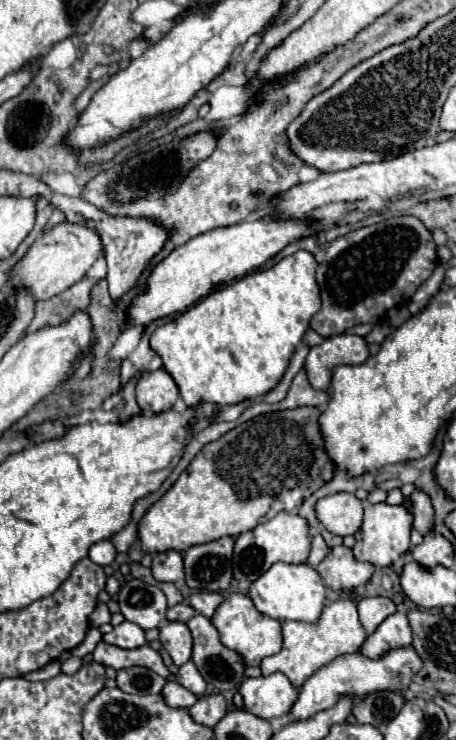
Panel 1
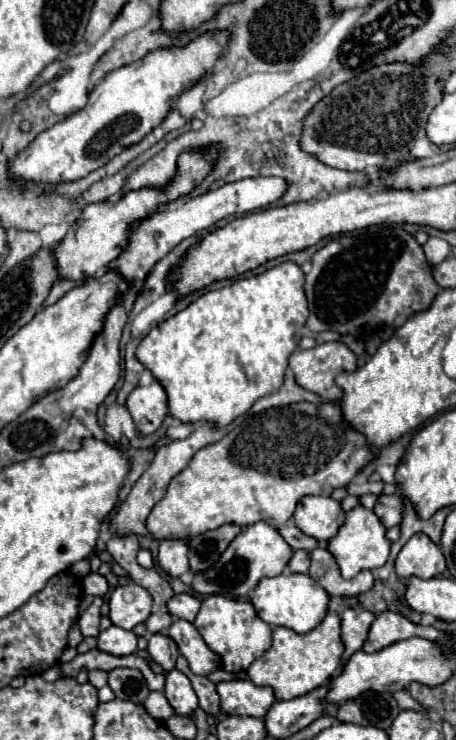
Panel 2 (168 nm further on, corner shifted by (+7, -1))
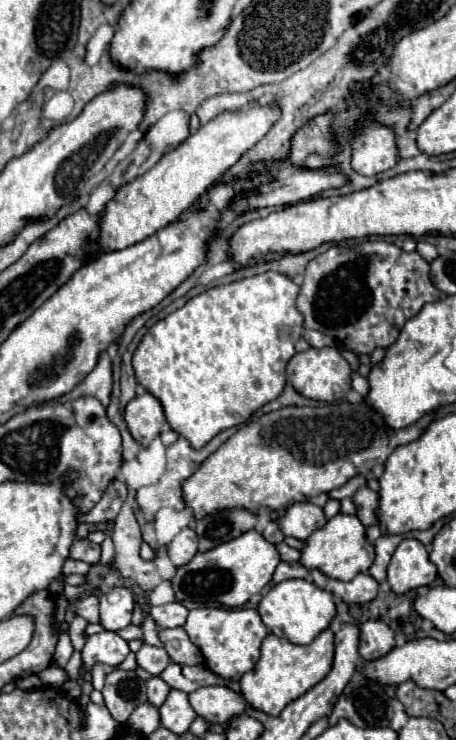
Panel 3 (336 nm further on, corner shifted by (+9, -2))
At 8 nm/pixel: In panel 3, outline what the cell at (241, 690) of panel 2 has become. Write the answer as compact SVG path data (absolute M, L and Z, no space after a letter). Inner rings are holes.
M203 686L189 694L193 710L207 718L209 722L227 722L233 716L239 716L247 708L247 700L241 692L235 692L227 686Z

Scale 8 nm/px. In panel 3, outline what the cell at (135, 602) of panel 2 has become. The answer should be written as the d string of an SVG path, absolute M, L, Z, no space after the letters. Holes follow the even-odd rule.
M113 588L107 594L101 594L101 624L105 630L121 630L131 624L131 614L135 608L135 598L129 588Z

